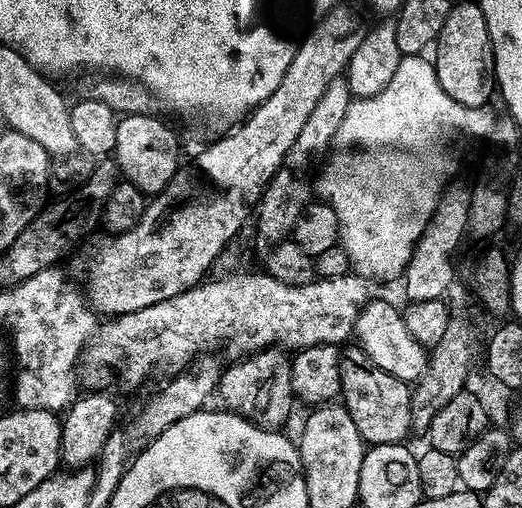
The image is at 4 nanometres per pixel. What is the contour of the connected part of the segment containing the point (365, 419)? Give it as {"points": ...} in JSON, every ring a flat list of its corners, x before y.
{"points":[[357,344,345,347,342,359,336,362,338,368,338,388,340,401,348,408,348,416,352,416,352,424,356,424,356,432,360,432,363,443,370,446,405,443,406,433,411,433,410,424,410,392,411,387,401,382,396,376,384,372,384,368,376,368,372,360]]}

